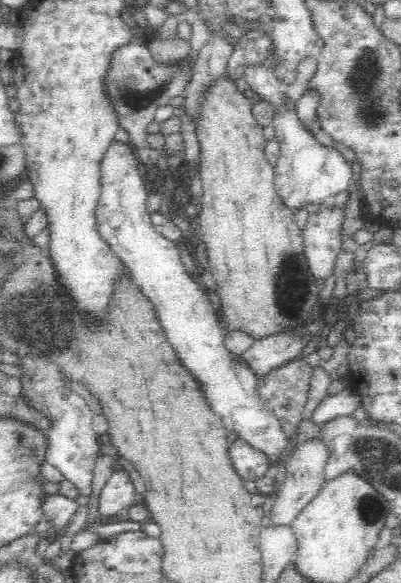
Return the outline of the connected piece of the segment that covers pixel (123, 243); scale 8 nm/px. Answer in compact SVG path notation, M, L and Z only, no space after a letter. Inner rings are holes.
M114 139L114 142L105 150L100 162L101 188L99 198L97 198L97 208L95 208L97 233L111 247L112 252L119 256L122 263L128 267L131 278L135 280L135 285L140 286L141 292L154 304L167 340L173 344L172 347L177 351L185 368L188 368L202 384L204 395L212 411L221 416L226 429L236 432L238 438L245 439L253 448L262 450L275 468L273 464L279 460L282 461L280 456L290 441L283 435L275 415L259 401L259 395L257 395L258 376L245 362L235 363L229 357L229 351L223 343L225 334L217 323L215 307L205 295L206 289L203 284L187 274L183 263L181 263L177 242L165 238L153 226L150 213L145 206L148 193L143 186L142 172L142 165L133 146L129 143L117 142Z

